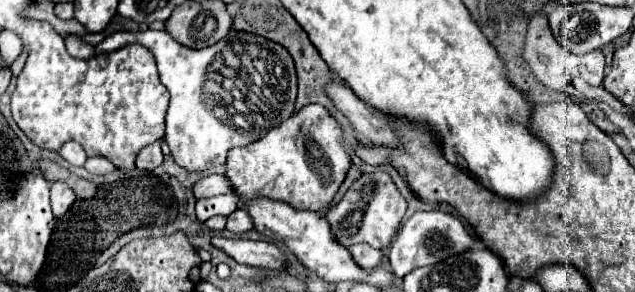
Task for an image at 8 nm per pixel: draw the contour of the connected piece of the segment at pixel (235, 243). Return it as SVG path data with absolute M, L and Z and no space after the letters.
M215 234L211 238L211 244L225 254L229 254L235 262L247 264L247 266L257 266L257 268L273 268L279 270L281 266L287 264L285 254L271 242L263 240L243 240L243 238L225 238Z

